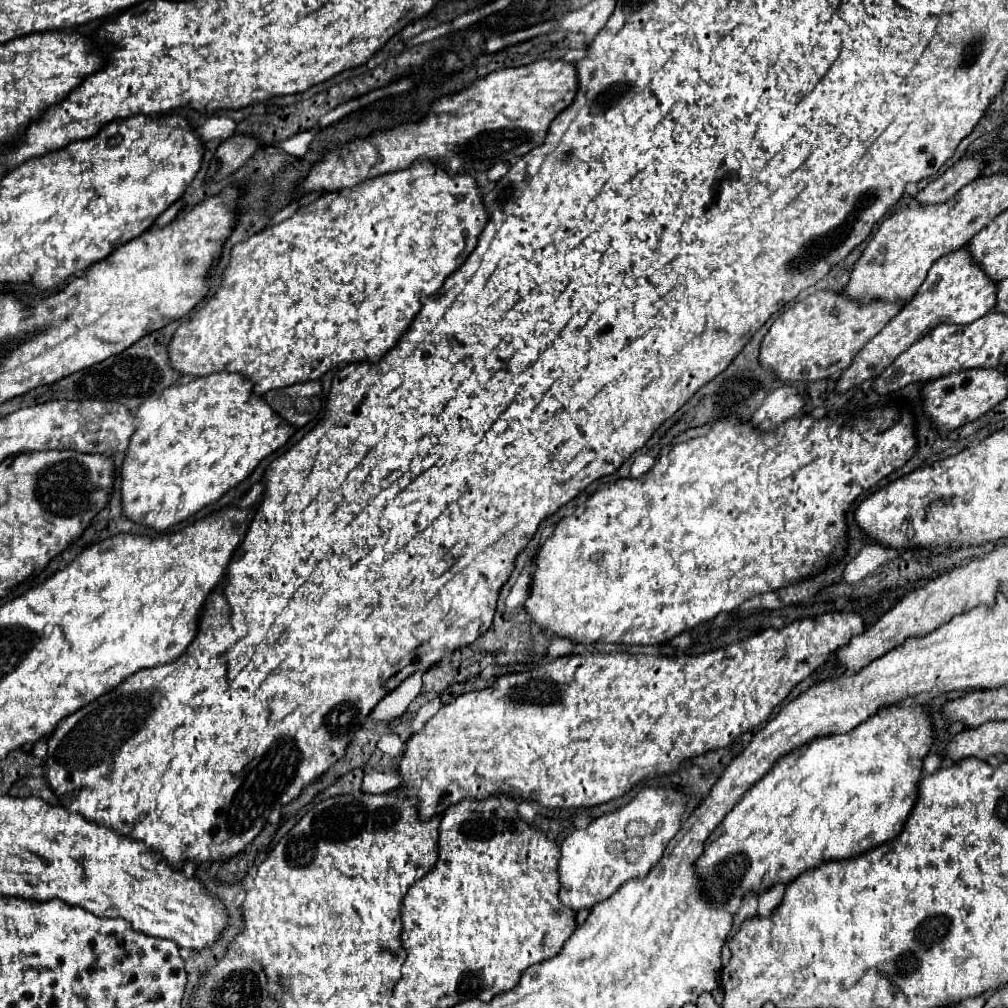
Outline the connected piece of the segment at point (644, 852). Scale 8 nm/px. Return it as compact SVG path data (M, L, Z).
M641 787L627 805L601 815L587 829L577 829L561 845L561 891L559 899L573 911L591 909L611 897L625 881L645 877L663 857L667 843L675 837L685 815L689 795L675 787Z

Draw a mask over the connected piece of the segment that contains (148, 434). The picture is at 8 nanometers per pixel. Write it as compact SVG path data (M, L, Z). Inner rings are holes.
M213 373L207 377L195 377L189 383L181 383L181 385L173 385L161 393L153 393L151 397L147 397L143 401L143 405L137 411L135 417L135 433L131 437L131 445L127 449L125 461L123 461L123 481L121 481L121 493L123 493L123 513L135 521L135 523L143 523L149 525L157 531L169 529L175 523L195 515L199 509L203 509L205 505L217 501L223 493L227 493L231 487L235 487L237 483L241 483L245 477L249 477L253 473L253 469L265 459L269 457L273 451L277 451L279 447L283 447L289 437L295 433L293 425L285 425L285 421L281 421L281 417L277 417L277 413L273 413L273 409L269 409L269 405L265 405L265 399L257 393L253 393L253 383L249 383L249 379L245 379L241 373Z

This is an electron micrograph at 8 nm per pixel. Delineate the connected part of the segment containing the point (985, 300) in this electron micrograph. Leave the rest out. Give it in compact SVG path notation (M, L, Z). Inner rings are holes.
M969 245L957 249L957 253L947 253L945 257L937 259L935 265L929 269L927 279L915 293L915 297L857 353L849 369L845 369L845 373L837 379L837 391L845 393L847 389L867 379L877 377L893 363L895 357L899 357L915 341L925 337L939 323L955 323L955 325L973 323L975 319L979 319L981 315L989 313L995 307L997 303L995 295L997 295L997 283L985 275L979 263L973 261Z

